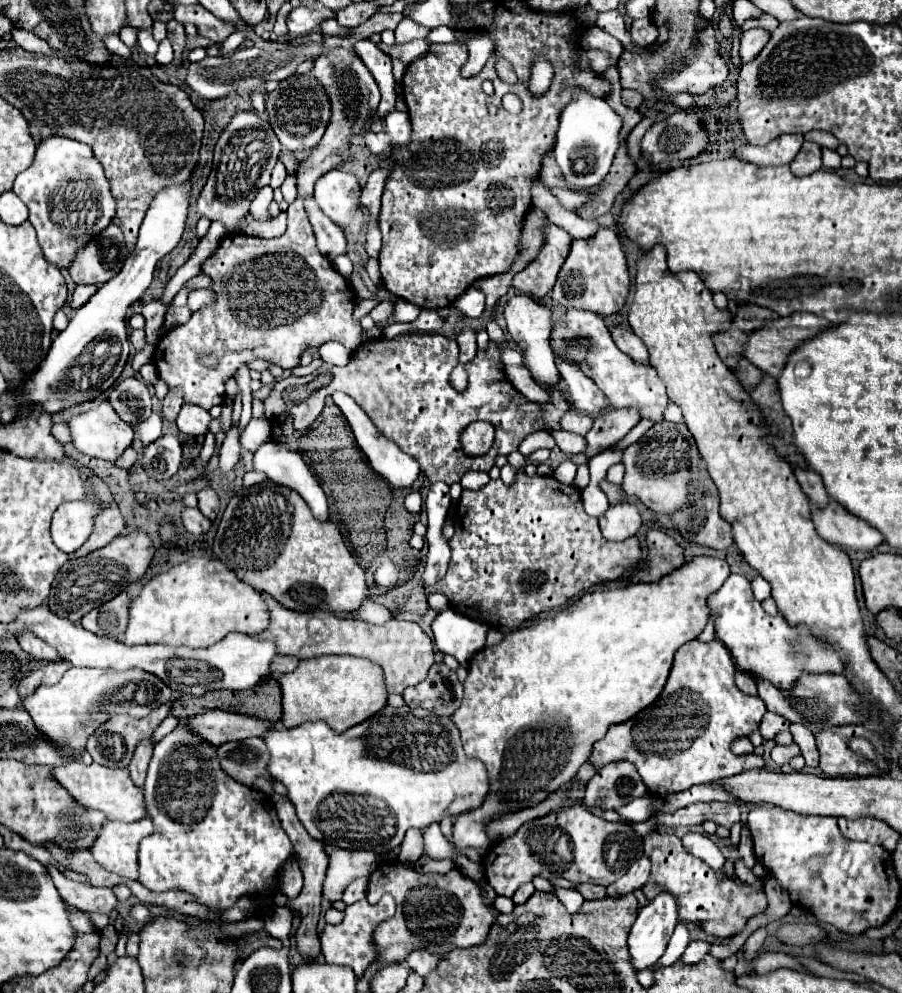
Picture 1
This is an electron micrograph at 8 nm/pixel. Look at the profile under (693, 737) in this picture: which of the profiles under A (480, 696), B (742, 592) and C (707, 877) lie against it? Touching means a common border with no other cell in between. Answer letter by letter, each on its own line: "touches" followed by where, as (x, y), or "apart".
A: touches (648, 705)
B: touches (728, 650)
C: apart

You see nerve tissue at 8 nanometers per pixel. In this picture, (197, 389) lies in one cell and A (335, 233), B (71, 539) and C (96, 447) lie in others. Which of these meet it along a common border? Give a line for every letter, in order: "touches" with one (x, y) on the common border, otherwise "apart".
A: touches (315, 237)
B: apart
C: apart

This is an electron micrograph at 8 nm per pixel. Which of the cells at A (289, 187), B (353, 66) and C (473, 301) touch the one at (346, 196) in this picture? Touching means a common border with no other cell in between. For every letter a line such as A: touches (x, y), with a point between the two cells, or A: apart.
A: apart
B: touches (321, 176)
C: apart

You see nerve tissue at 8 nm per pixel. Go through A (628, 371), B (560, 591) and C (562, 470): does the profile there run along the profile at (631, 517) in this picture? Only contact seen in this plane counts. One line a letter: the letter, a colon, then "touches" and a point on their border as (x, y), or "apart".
A: apart
B: touches (608, 539)
C: apart

